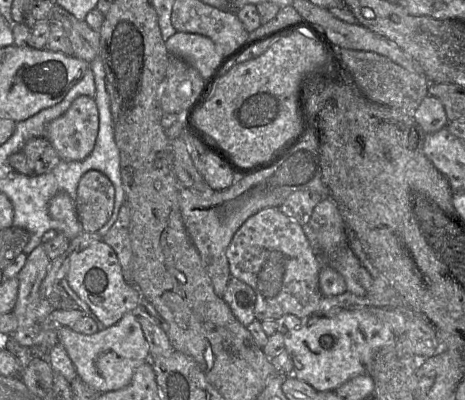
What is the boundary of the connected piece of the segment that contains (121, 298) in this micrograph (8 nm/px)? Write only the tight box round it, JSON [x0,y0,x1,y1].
[65,241,142,328]

